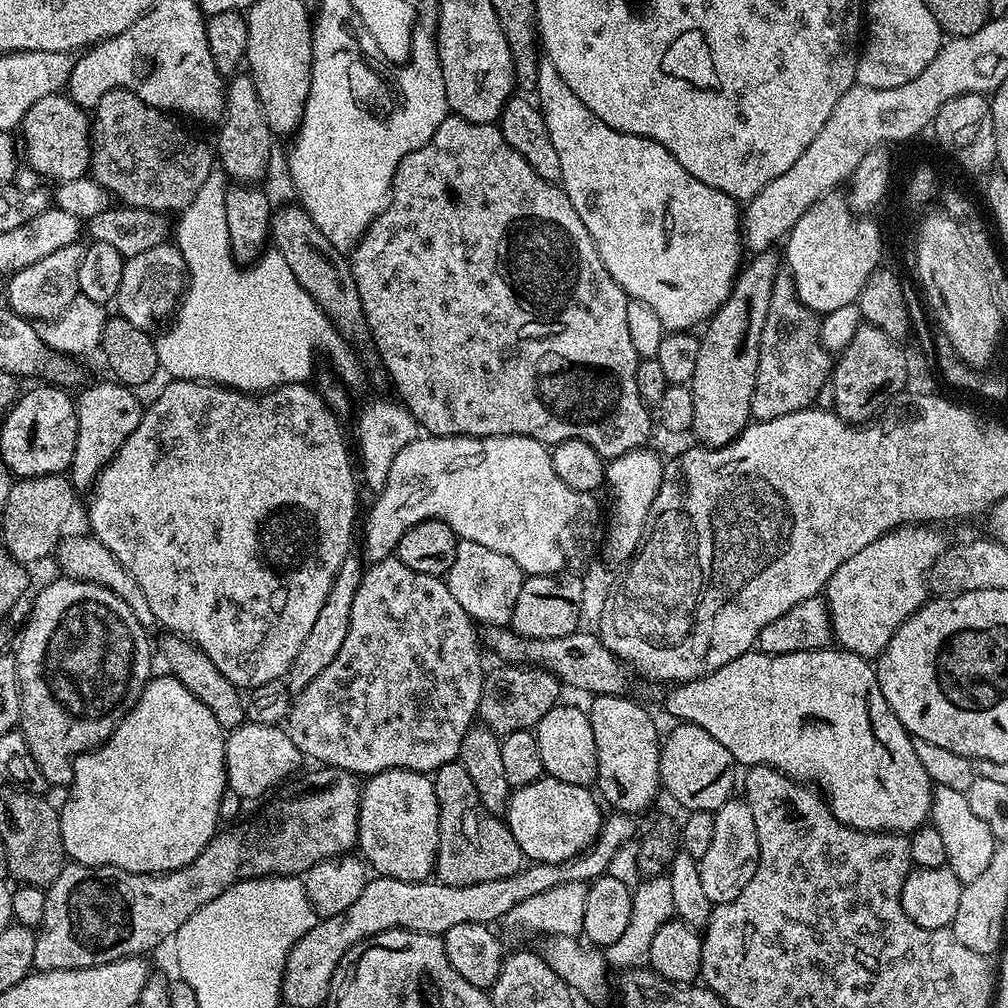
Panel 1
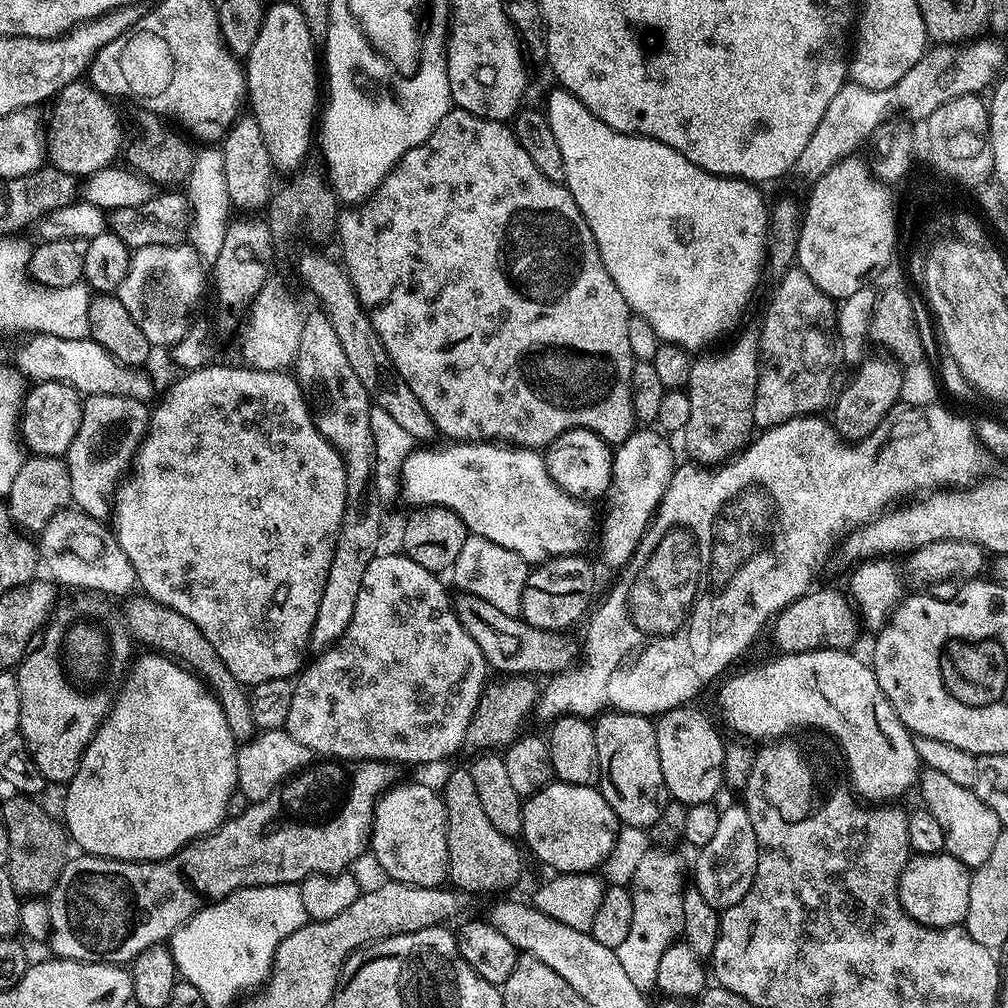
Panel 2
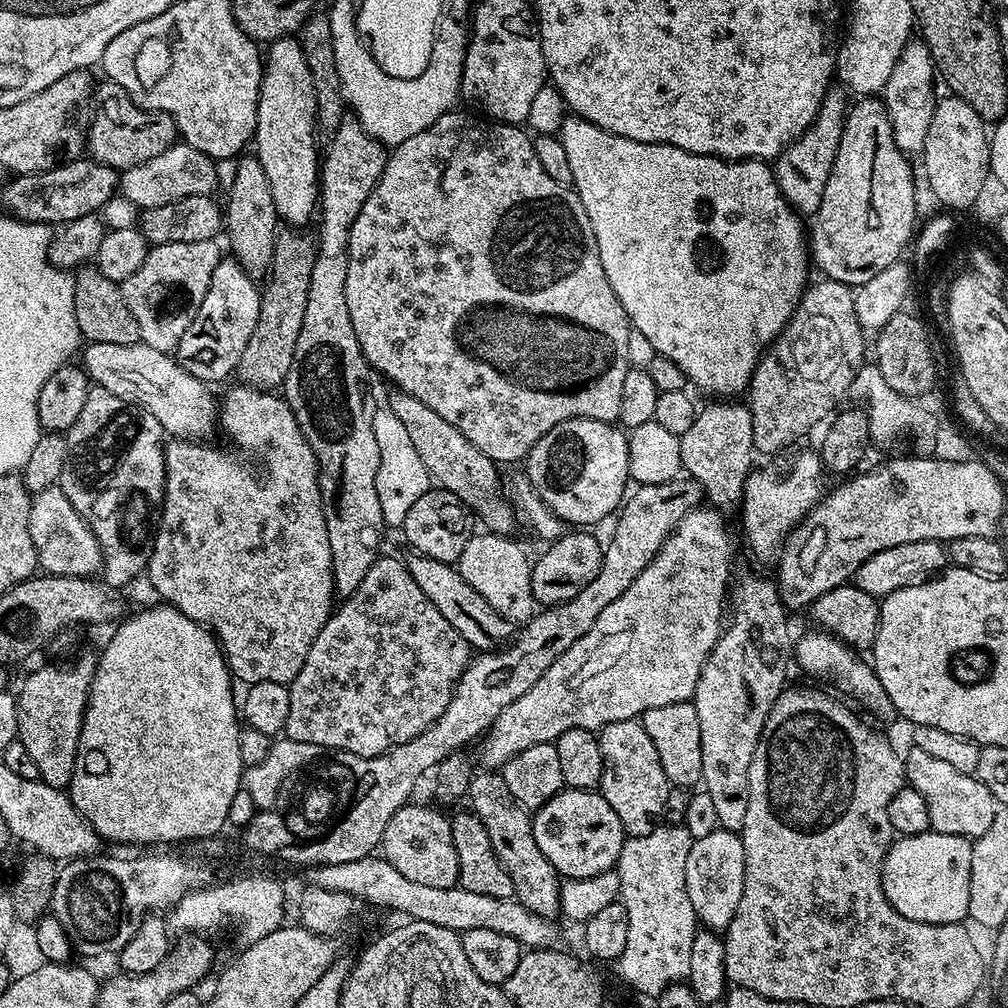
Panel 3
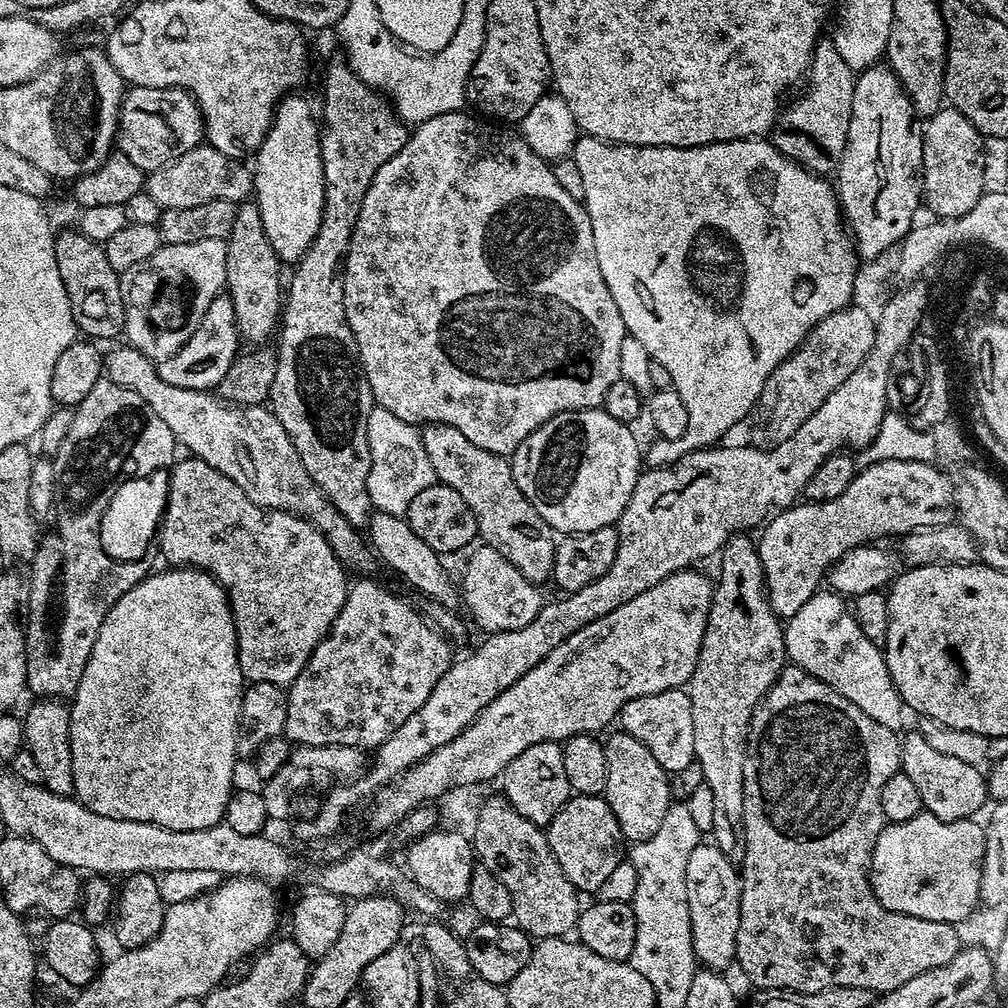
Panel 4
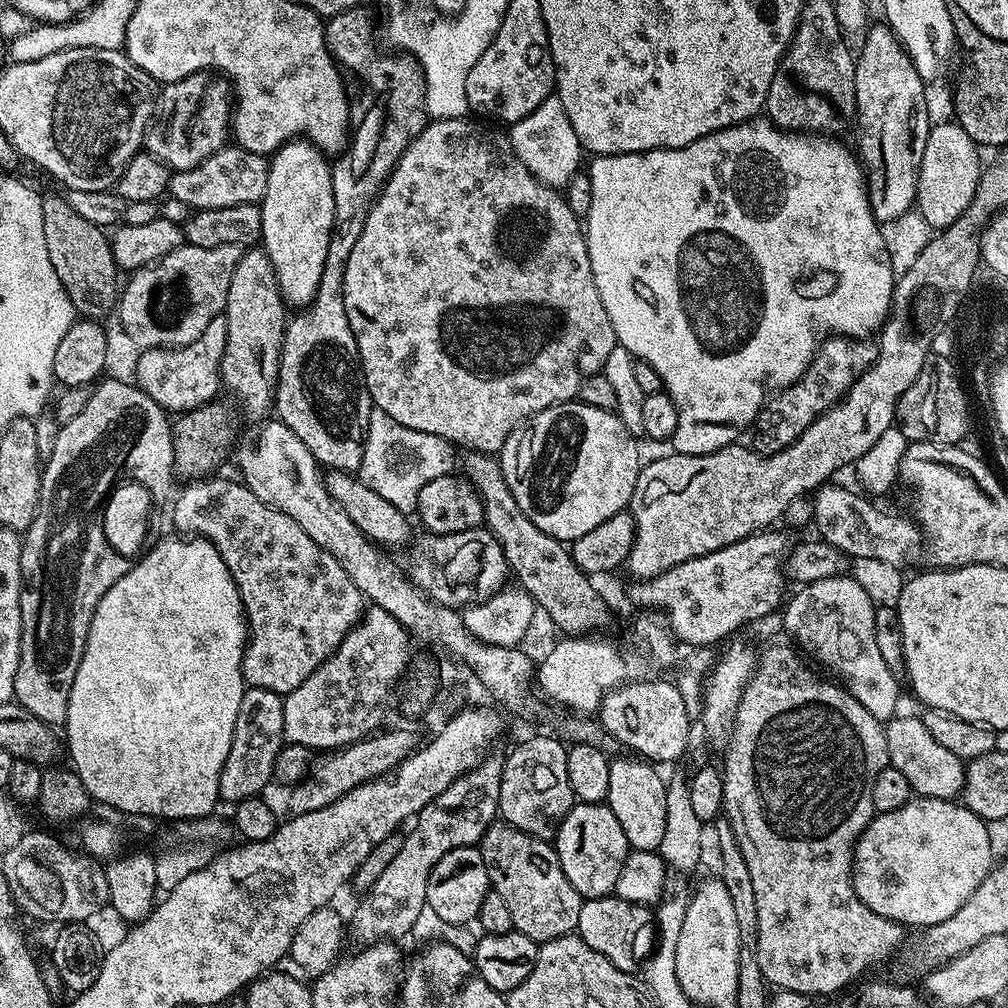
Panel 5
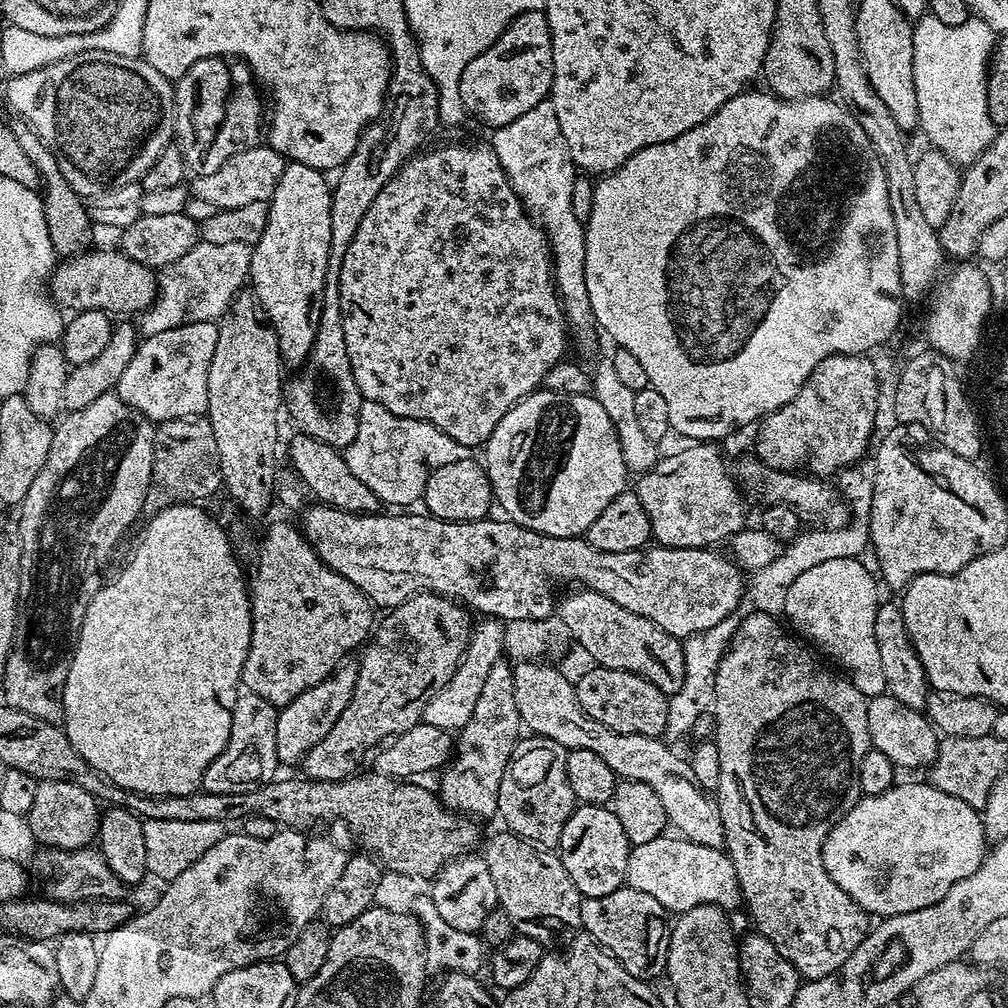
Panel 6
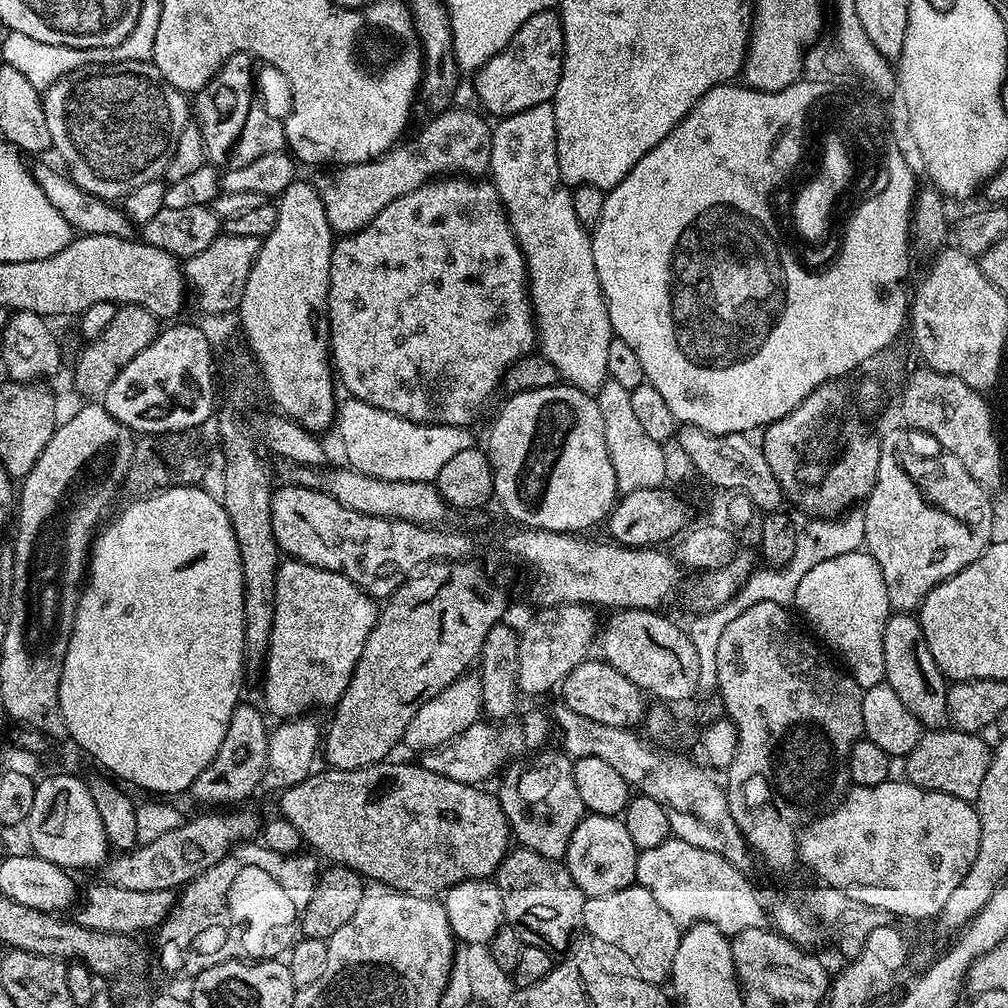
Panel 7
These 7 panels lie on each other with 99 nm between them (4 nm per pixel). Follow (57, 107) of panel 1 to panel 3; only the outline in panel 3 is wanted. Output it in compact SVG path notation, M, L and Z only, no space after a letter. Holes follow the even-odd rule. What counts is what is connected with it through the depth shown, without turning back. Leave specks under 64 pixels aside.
M104 78L94 88L94 111L90 116L86 152L91 159L117 170L138 166L177 143L176 123L170 114L140 108L113 80Z

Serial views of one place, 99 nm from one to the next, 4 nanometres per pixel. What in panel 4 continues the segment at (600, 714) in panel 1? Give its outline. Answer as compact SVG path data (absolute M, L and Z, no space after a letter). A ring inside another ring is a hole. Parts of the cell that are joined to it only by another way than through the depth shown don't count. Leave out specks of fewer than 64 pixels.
M616 730L609 740L603 741L603 746L606 750L606 786L602 793L603 798L618 822L621 837L632 846L644 843L654 838L662 818L666 817L667 808L674 803L669 773L665 772L662 766L658 766L658 758L654 758L654 754L650 754L650 750L646 750L646 746L638 742L638 738L626 734L623 730Z

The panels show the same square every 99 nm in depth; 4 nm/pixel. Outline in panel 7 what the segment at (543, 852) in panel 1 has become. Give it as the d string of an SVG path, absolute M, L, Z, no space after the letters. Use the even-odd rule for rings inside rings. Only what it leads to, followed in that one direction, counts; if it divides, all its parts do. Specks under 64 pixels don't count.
M588 814L578 822L574 834L570 834L570 846L563 863L585 897L601 896L636 884L637 855L638 850L626 831L623 819Z

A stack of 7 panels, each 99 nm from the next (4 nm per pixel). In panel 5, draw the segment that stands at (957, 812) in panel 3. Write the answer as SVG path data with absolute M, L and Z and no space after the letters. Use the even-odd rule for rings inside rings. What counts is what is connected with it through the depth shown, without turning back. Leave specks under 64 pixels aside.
M897 714L893 716L891 720L884 724L884 733L886 734L889 765L902 770L906 782L910 782L916 796L930 796L932 798L951 800L963 793L965 761L959 756L955 756L950 750L946 750L946 746L942 746L942 742L936 741L934 734L930 734L930 730L926 730L924 721L919 715L903 716L903 714Z

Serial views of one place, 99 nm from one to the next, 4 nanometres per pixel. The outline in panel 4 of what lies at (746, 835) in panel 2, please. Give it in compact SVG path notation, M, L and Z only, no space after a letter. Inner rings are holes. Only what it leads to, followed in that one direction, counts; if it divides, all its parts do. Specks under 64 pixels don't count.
M701 842L686 867L686 900L689 902L693 954L703 967L727 970L736 959L740 925L740 878L737 867L711 842Z

